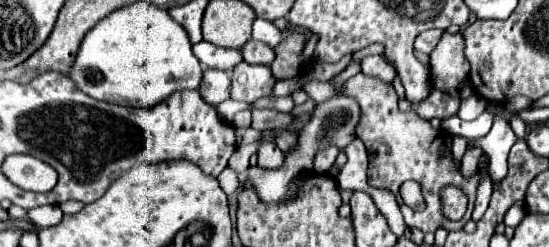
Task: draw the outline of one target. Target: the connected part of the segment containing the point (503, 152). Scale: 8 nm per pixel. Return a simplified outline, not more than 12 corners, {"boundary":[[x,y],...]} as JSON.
{"boundary":[[488,103],[495,122],[487,136],[469,140],[493,160],[493,182],[507,174],[507,152],[517,136],[501,118],[503,106]]}

